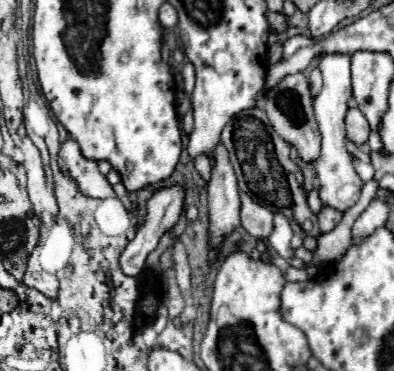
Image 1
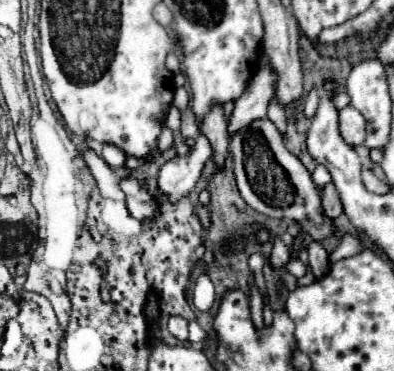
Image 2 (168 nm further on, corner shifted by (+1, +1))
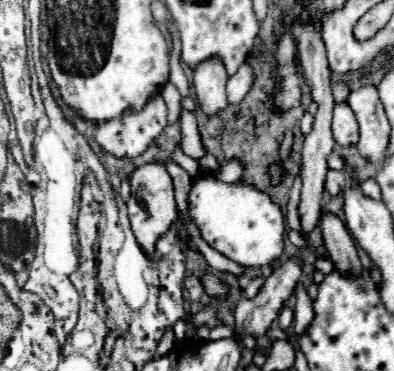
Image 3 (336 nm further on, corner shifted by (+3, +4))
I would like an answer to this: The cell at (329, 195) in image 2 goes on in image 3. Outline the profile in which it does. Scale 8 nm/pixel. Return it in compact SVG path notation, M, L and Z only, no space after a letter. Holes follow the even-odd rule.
M329 170L327 172L327 180L325 180L325 190L331 194L331 196L339 196L341 194L341 190L343 190L343 186L345 186L345 172L341 170L341 172L333 172L333 170Z

